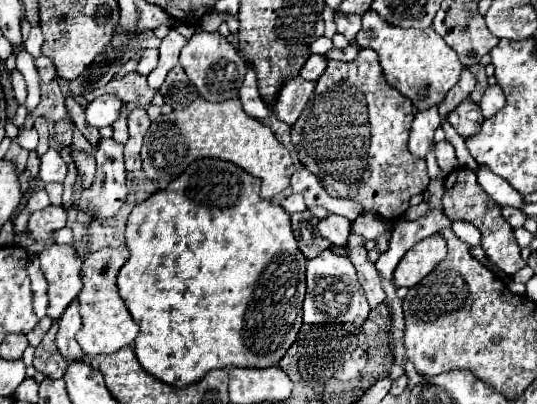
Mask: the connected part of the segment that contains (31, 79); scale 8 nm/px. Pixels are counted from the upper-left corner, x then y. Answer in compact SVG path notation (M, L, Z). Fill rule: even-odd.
M24 45L20 47L20 51L16 56L16 68L22 73L26 86L27 112L30 113L36 109L41 99L40 80L37 69L34 65L32 56L26 51Z

